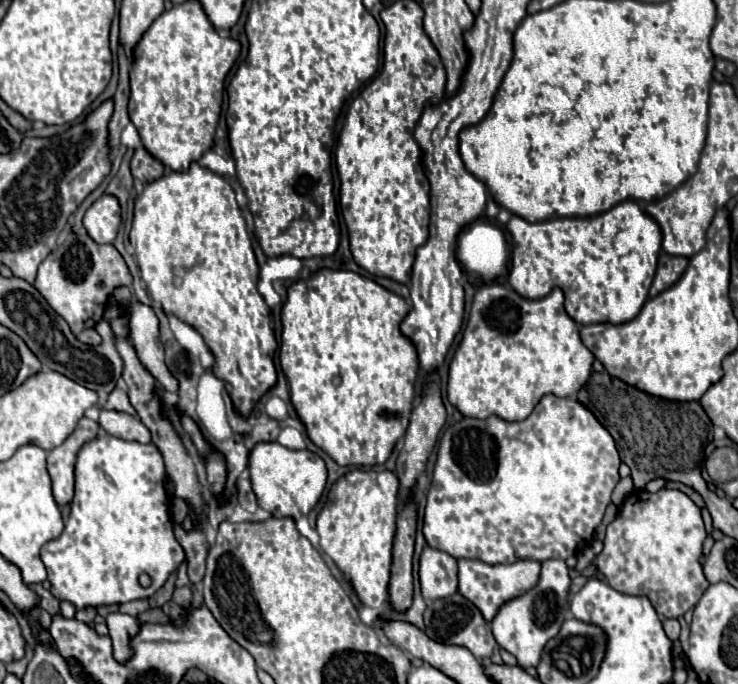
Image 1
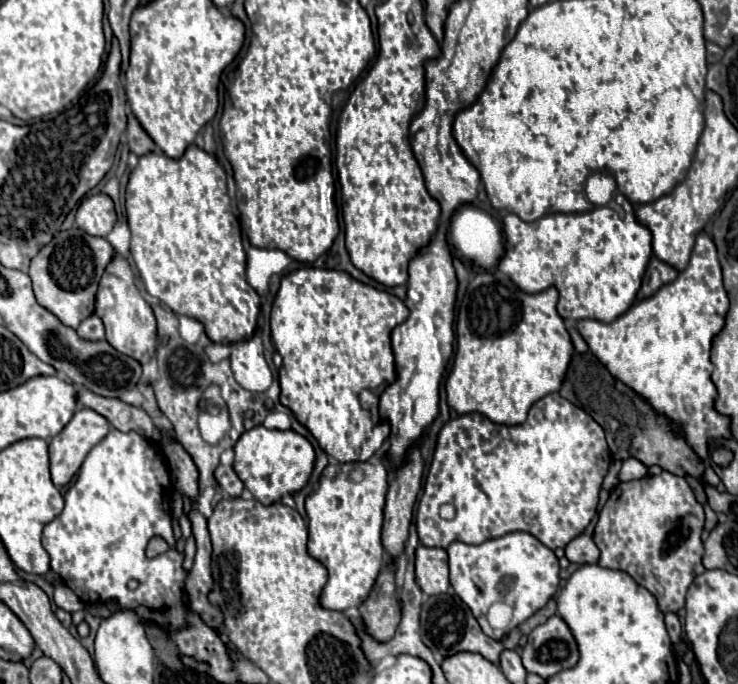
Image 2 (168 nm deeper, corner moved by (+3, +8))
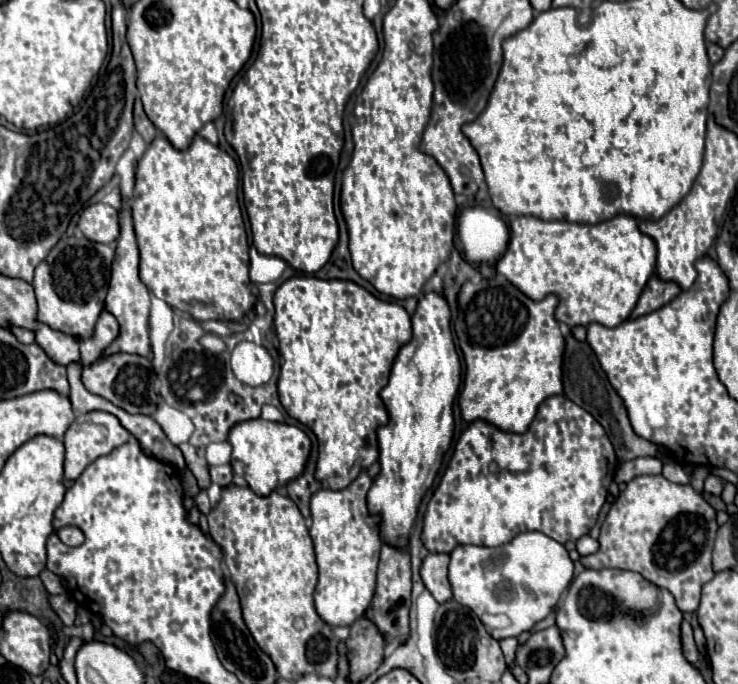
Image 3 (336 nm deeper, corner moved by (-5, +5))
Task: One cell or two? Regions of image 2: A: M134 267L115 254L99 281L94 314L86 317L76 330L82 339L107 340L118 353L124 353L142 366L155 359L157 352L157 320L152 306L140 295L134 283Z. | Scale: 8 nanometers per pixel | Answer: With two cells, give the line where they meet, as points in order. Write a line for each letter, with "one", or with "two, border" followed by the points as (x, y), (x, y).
A: two, border (94, 314), (102, 323), (106, 339)

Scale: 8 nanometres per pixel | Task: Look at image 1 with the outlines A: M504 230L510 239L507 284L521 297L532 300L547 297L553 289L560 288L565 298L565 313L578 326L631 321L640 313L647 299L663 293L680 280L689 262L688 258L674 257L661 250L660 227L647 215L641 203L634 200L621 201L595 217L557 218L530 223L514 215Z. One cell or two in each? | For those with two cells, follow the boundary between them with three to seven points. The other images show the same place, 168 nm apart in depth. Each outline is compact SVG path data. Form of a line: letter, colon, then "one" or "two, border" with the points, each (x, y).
A: two, border (662, 251), (657, 256), (655, 271), (648, 290), (649, 297)

